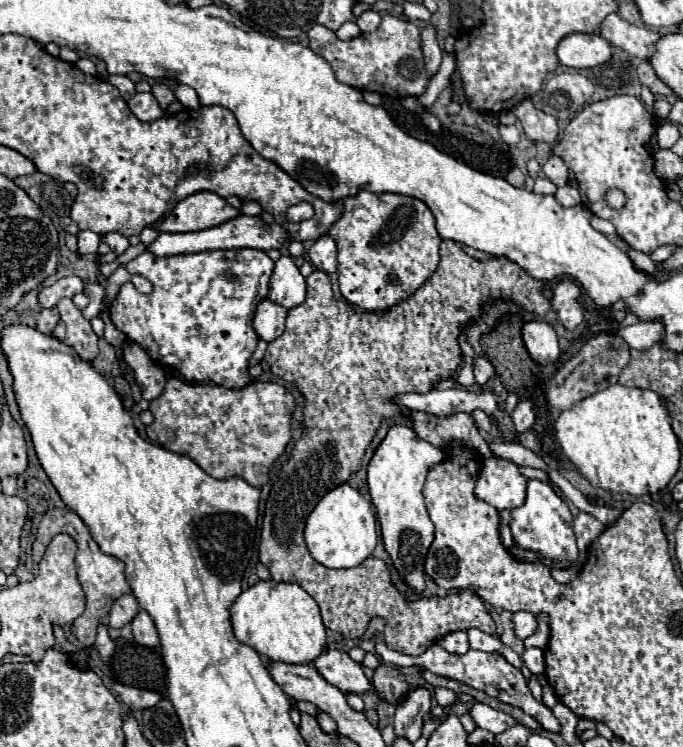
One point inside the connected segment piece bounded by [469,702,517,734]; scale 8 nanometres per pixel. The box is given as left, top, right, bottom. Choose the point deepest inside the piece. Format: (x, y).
(495, 721)

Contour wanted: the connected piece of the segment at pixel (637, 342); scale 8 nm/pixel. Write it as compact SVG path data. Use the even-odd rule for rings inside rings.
M637 322L623 326L617 334L635 350L649 350L659 338L663 338L663 322Z

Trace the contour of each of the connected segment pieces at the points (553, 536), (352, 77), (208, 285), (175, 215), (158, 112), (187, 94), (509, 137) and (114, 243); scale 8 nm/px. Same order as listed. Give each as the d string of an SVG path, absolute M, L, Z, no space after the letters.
M541 480L527 482L527 498L523 506L511 510L511 534L517 548L533 550L539 562L547 568L567 568L577 560L577 544L573 534L573 516L567 504L555 494L555 490Z
M383 16L375 32L359 34L347 42L339 40L333 30L317 24L309 30L309 48L331 64L339 82L359 90L371 90L391 98L419 97L429 84L430 76L426 70L421 71L425 68L421 54L421 32L413 22L403 18Z
M251 248L167 258L143 252L125 268L129 274L145 276L153 284L153 292L141 294L131 282L125 282L109 306L109 314L131 342L141 344L153 360L177 368L185 380L243 388L251 382L247 366L259 342L253 330L255 306L267 298L273 266L265 252Z
M197 192L189 198L181 200L169 216L161 222L159 230L163 232L195 232L213 228L217 224L223 224L231 218L239 216L239 210L227 204L225 198L221 198L215 192Z
M145 92L145 94L135 94L131 100L129 100L129 108L131 112L143 120L143 122L153 122L153 120L159 120L165 116L163 108L159 106L159 102L155 100L155 96L151 92Z
M177 84L175 86L175 96L177 100L187 106L187 108L199 108L199 98L195 94L195 90L191 90L189 86L183 86L183 84Z
M501 126L499 128L499 136L507 144L517 144L519 142L519 130L515 126Z
M117 232L105 234L105 236L103 236L103 242L107 242L109 248L111 248L117 256L121 256L121 254L129 248L129 240L127 240L123 234L117 234Z

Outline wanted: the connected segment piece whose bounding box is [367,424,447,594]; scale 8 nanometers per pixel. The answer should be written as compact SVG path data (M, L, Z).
M393 424L381 442L381 446L375 450L367 476L369 476L369 492L373 506L377 510L377 520L381 524L381 536L385 550L389 552L393 566L397 568L401 580L415 592L421 594L425 590L425 556L427 550L435 538L435 526L425 510L423 502L423 484L427 478L427 472L443 462L445 452L437 446L431 446L429 442L421 440L413 428L405 424Z

